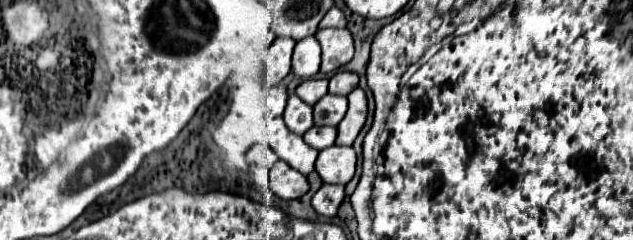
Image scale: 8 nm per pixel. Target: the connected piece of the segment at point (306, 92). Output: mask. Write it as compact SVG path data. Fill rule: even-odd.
M309 78L309 80L303 80L295 94L309 106L313 106L317 100L321 100L325 94L327 94L327 78Z

